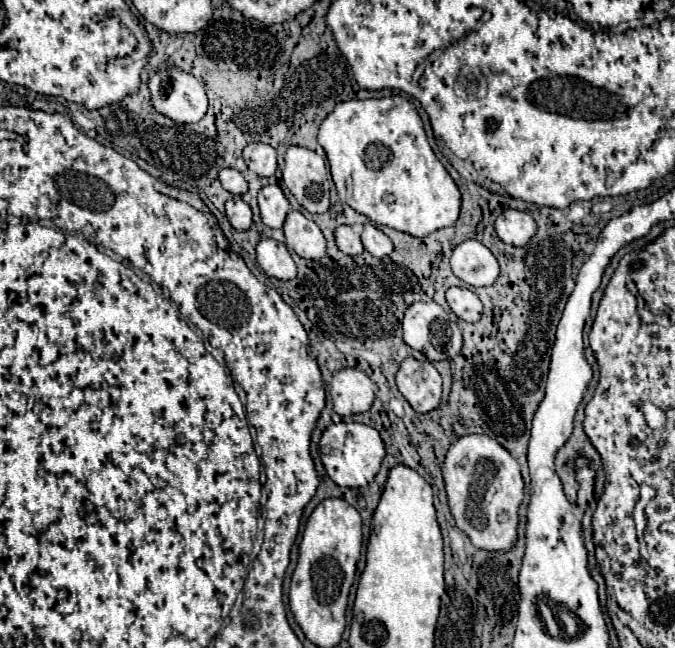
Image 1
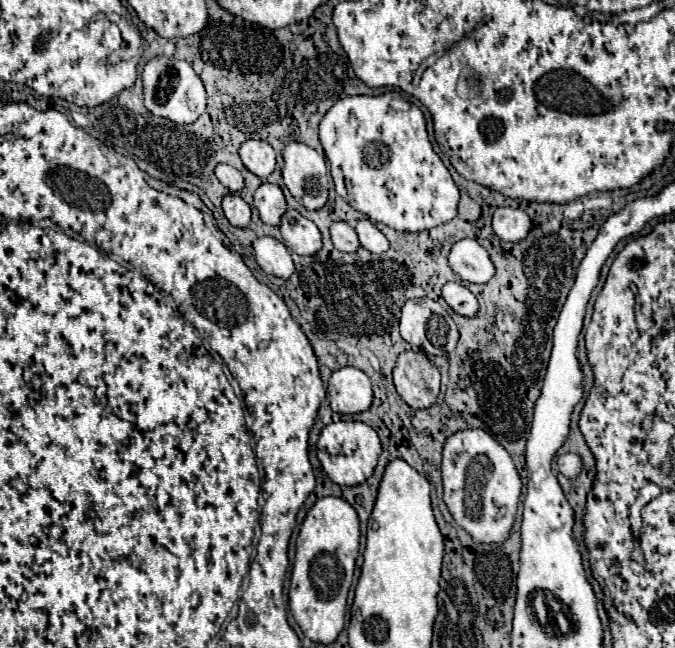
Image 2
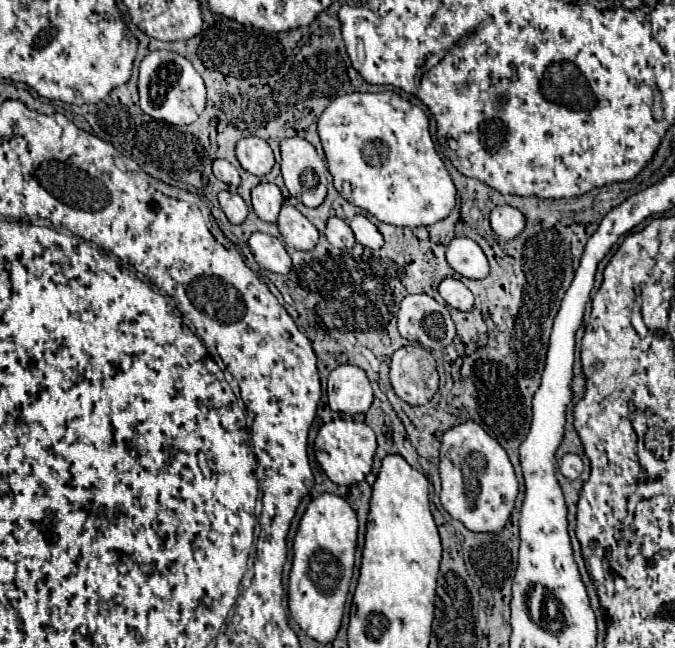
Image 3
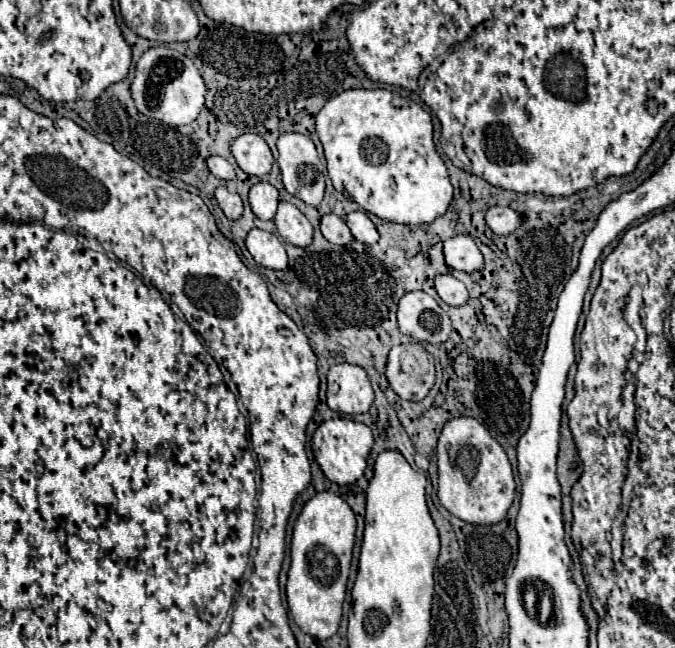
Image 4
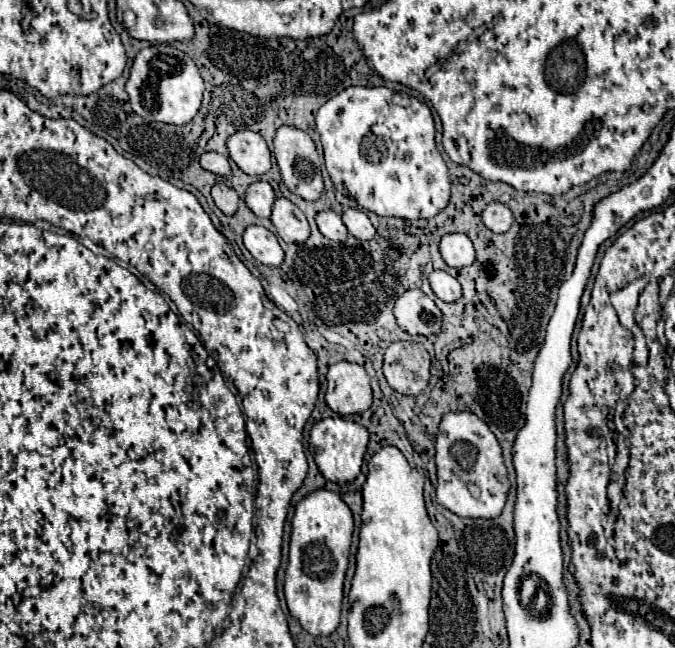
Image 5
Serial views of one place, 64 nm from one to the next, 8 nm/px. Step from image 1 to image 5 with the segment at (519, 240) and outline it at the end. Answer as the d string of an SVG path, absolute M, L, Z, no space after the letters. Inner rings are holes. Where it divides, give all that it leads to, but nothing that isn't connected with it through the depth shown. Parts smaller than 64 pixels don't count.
M500 202L488 204L486 210L482 212L482 220L484 220L486 228L490 228L496 234L508 232L512 228L512 224L514 224L514 216L512 216L510 208L500 204Z

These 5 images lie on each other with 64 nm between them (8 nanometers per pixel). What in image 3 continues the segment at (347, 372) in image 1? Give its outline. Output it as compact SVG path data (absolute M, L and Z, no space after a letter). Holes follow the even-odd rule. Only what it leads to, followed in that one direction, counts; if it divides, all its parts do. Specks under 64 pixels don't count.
M338 366L328 376L328 404L336 412L358 414L372 404L372 386L366 372L358 366Z

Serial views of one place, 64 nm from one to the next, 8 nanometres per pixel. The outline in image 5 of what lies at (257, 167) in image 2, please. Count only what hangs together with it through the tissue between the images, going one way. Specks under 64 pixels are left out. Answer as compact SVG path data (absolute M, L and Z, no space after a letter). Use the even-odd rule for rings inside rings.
M242 130L228 138L228 152L230 158L238 164L238 168L246 174L262 176L270 170L270 150L264 138L256 132Z

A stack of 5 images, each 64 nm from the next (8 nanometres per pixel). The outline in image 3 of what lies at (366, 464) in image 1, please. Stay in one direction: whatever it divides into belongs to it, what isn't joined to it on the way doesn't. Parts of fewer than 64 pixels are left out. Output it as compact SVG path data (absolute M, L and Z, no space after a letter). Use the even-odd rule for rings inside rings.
M342 418L324 424L314 440L314 454L316 454L322 470L334 484L340 484L340 486L358 484L370 474L376 448L378 448L376 434L370 426L366 426L364 422L342 420Z

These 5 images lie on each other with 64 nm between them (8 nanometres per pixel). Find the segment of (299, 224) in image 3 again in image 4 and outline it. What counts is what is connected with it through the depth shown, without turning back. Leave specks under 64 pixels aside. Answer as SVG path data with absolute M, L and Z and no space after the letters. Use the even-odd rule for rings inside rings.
M280 202L274 224L276 224L280 236L284 238L284 242L300 246L300 248L306 248L312 244L314 228L294 204Z

